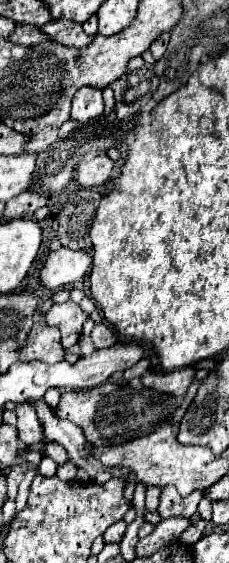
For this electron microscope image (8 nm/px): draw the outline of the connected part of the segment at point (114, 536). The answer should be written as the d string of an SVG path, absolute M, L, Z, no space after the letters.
M118 521L118 523L114 523L114 525L108 527L108 531L104 533L104 541L106 543L118 543L118 541L122 541L124 533L126 533L126 523Z

